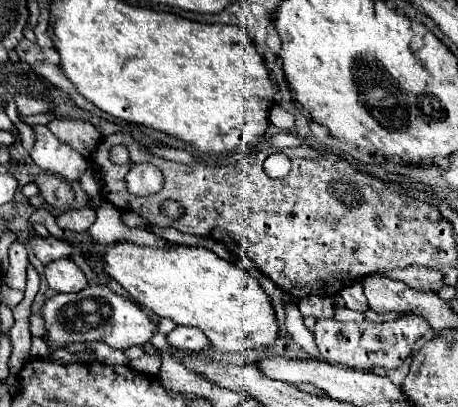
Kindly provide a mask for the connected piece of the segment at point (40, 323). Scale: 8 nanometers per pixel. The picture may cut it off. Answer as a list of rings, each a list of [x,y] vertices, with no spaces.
[[[32,314],[29,317],[29,331],[31,336],[43,337],[45,333],[44,321],[40,315]]]

